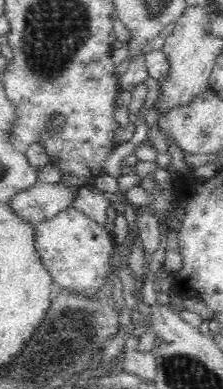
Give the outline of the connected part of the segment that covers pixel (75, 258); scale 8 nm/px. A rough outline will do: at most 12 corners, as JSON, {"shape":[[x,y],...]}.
{"shape":[[71,207],[35,227],[54,282],[92,297],[113,237]]}

